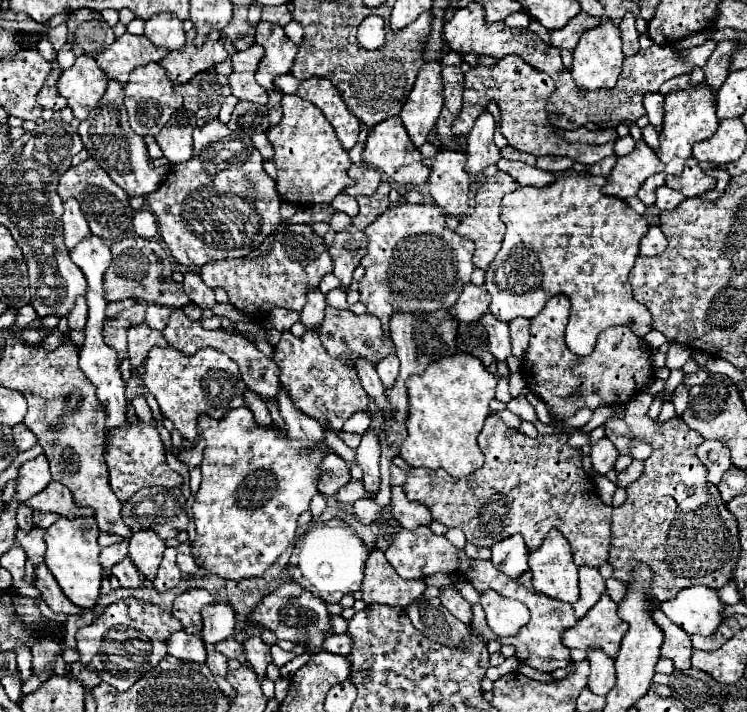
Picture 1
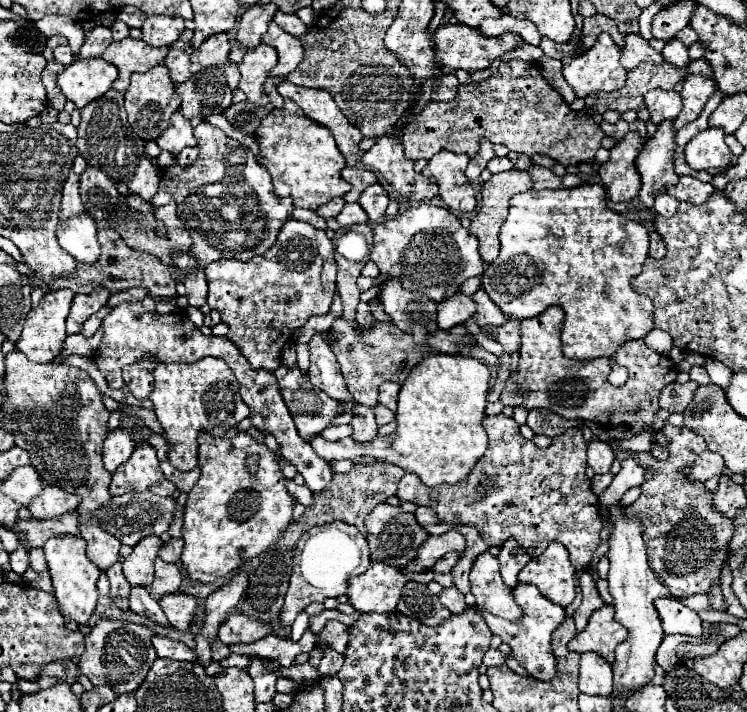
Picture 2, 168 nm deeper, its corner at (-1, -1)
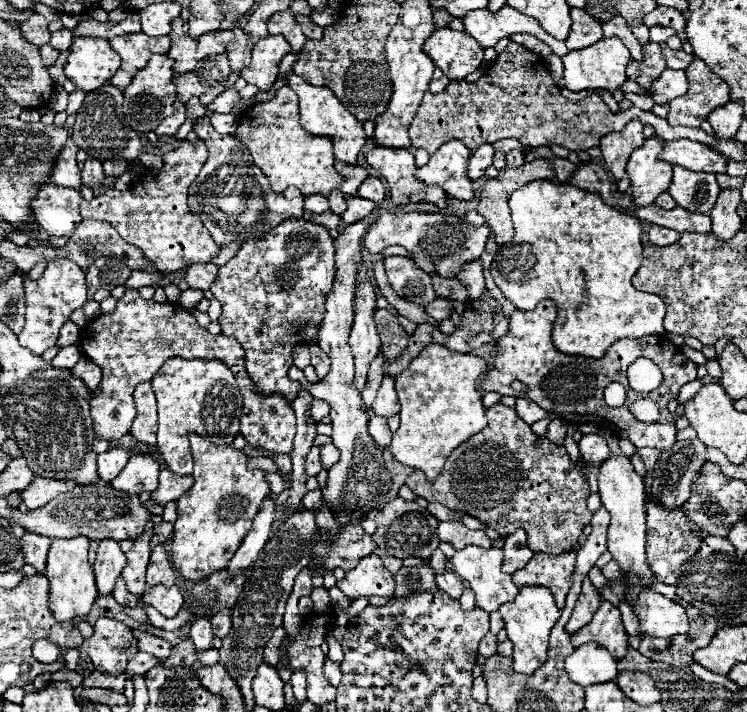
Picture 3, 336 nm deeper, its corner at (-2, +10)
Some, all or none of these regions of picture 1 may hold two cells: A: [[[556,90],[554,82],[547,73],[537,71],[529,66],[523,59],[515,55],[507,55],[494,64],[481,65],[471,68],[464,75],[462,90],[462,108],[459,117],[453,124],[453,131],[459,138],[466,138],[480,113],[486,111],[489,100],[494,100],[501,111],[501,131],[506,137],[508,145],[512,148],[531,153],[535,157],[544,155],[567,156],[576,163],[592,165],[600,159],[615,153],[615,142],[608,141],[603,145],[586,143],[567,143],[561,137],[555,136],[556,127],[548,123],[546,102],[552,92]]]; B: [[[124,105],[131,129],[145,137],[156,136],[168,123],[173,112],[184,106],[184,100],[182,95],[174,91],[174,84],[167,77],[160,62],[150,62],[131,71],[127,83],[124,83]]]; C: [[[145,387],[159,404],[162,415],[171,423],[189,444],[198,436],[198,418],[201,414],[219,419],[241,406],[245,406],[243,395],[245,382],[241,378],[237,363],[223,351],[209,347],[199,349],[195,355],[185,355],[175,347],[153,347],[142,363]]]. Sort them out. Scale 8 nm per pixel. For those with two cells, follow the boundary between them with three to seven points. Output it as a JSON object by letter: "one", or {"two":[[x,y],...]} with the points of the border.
{"A":"one","B":"one","C":"one"}

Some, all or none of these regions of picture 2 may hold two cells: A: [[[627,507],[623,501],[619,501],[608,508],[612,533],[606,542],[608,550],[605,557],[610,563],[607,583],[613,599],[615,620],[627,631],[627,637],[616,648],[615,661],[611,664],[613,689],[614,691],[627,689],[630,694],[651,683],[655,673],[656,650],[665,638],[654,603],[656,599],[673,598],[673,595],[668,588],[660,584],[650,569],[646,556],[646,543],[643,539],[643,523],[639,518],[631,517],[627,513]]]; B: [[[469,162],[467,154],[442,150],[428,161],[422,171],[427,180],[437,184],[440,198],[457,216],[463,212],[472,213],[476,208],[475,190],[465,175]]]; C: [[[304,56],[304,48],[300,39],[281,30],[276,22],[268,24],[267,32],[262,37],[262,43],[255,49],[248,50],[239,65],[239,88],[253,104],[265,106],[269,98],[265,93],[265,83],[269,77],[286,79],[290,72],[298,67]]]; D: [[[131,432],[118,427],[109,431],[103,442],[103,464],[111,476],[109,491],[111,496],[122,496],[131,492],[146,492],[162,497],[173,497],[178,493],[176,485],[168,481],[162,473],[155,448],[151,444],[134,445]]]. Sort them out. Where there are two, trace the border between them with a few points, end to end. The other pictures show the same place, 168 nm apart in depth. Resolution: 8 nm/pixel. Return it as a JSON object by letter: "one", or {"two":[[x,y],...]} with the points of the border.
{"A":"one","B":"one","C":{"two":[[262,43],[270,44],[277,53],[277,63],[268,73],[269,76]]},"D":{"two":[[135,446],[128,458],[112,474]]}}

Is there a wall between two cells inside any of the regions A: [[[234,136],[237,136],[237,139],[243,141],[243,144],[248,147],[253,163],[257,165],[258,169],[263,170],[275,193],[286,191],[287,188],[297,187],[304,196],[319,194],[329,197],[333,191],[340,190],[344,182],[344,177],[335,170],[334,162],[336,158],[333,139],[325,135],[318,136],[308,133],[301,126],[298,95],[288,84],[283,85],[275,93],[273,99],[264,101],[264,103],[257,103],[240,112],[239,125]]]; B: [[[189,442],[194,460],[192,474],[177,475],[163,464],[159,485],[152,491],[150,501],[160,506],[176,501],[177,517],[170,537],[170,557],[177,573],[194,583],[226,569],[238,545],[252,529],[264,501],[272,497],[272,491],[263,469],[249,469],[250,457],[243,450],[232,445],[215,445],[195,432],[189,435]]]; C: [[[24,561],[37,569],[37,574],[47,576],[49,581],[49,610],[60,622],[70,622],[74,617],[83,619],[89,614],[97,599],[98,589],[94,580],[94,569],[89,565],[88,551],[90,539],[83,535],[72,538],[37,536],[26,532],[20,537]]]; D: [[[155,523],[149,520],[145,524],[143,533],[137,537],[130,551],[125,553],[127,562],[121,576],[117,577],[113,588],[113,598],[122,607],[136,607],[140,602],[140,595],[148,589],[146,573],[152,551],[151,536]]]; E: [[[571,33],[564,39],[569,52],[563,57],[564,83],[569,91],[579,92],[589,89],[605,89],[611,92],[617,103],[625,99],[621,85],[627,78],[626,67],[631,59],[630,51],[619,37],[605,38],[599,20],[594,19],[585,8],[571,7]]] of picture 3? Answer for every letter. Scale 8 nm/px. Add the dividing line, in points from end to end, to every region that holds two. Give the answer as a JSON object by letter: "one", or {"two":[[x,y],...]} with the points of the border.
{"A":"one","B":{"two":[[192,473],[192,484],[175,500]]},"C":{"two":[[52,540],[46,554],[44,573]]},"D":{"two":[[122,575],[127,588],[139,595]]},"E":{"two":[[603,37],[583,48],[569,51]]}}

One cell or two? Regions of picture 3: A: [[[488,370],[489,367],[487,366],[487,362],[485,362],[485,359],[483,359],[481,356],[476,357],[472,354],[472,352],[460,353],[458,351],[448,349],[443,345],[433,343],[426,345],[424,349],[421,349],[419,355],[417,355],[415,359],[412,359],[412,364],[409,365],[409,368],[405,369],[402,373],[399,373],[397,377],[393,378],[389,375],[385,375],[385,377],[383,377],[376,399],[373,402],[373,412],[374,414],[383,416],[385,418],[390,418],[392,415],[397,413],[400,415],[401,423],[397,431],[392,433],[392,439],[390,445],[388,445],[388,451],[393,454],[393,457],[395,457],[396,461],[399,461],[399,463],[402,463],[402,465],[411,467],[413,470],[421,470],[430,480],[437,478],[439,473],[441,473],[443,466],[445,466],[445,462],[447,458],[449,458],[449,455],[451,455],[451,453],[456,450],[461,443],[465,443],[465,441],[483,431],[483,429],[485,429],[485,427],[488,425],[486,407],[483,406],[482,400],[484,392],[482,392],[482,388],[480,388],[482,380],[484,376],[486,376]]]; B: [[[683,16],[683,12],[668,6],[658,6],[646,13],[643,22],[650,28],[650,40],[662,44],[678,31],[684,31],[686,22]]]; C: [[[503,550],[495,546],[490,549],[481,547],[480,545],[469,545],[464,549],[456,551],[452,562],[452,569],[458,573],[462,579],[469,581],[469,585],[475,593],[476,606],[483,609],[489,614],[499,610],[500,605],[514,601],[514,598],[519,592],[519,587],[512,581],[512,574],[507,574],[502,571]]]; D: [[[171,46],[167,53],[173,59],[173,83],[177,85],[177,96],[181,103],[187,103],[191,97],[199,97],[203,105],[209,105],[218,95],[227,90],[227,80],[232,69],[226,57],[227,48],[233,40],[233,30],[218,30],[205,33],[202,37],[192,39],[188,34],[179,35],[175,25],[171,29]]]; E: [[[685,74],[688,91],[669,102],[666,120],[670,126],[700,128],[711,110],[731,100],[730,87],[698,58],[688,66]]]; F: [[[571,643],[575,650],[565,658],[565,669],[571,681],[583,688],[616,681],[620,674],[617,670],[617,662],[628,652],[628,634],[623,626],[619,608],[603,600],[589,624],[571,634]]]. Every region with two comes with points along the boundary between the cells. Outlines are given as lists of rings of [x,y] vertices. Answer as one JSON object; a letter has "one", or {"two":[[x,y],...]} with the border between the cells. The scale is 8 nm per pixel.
{"A":{"two":[[394,378],[397,396],[399,413]]},"B":{"two":[[649,27],[659,25],[662,27],[672,27],[677,31]]},"C":"one","D":{"two":[[225,54],[221,53],[205,57],[194,69],[175,75]]},"E":"one","F":{"two":[[575,648],[587,641],[594,641],[600,644],[617,660]]}}

